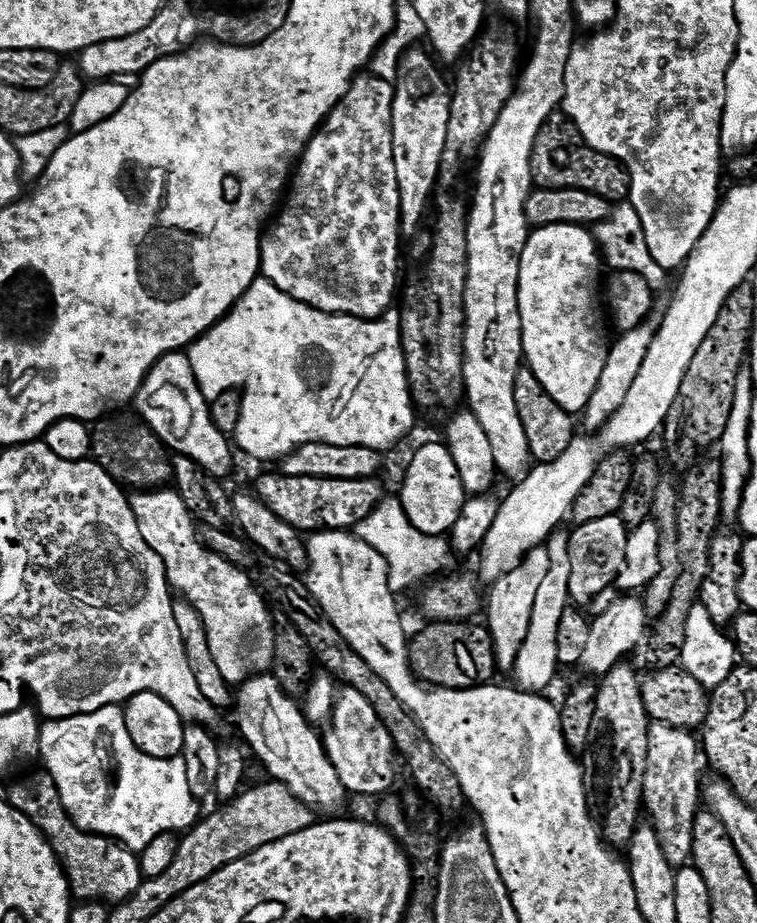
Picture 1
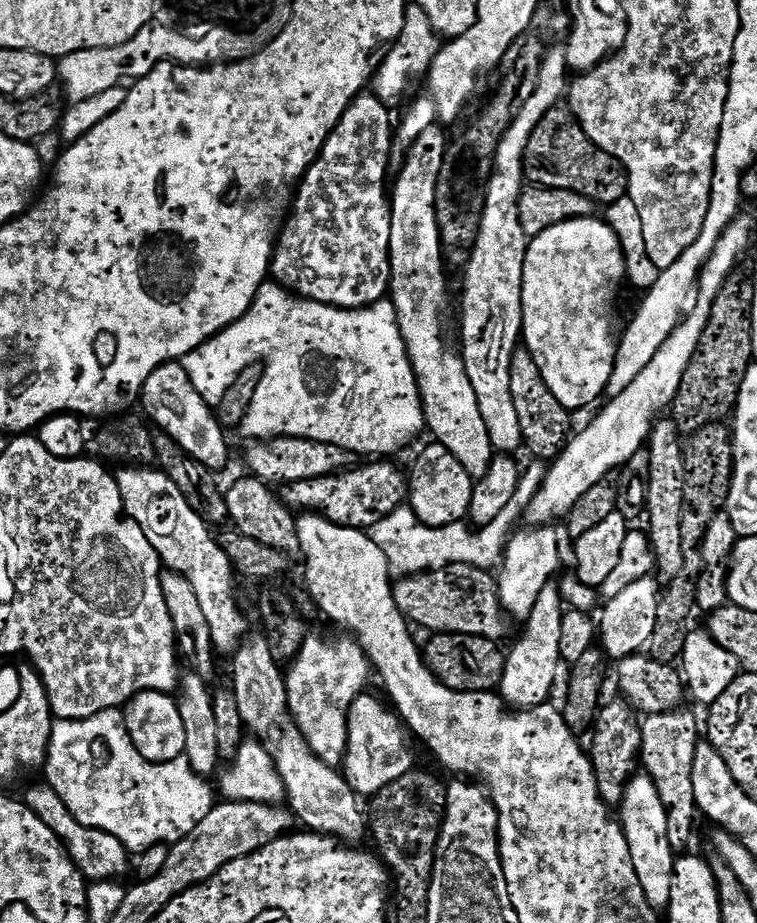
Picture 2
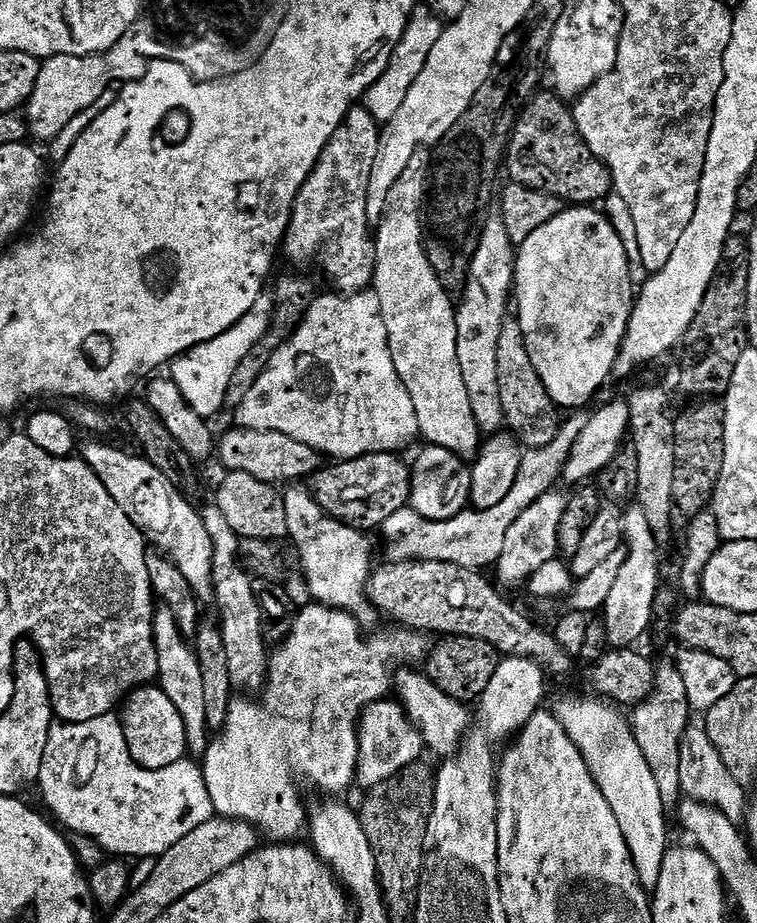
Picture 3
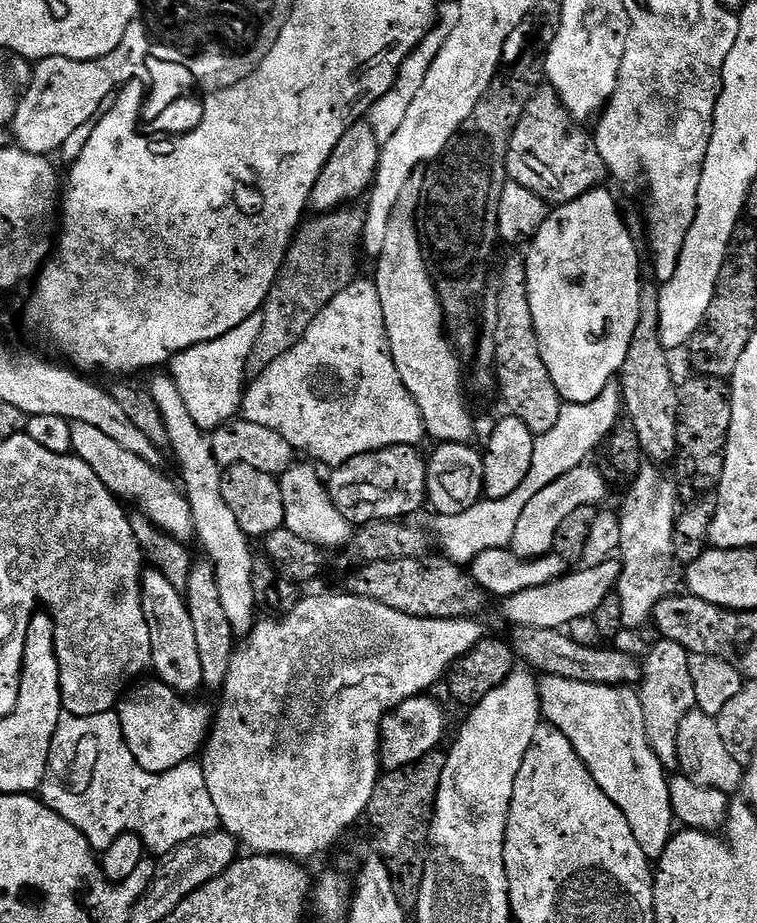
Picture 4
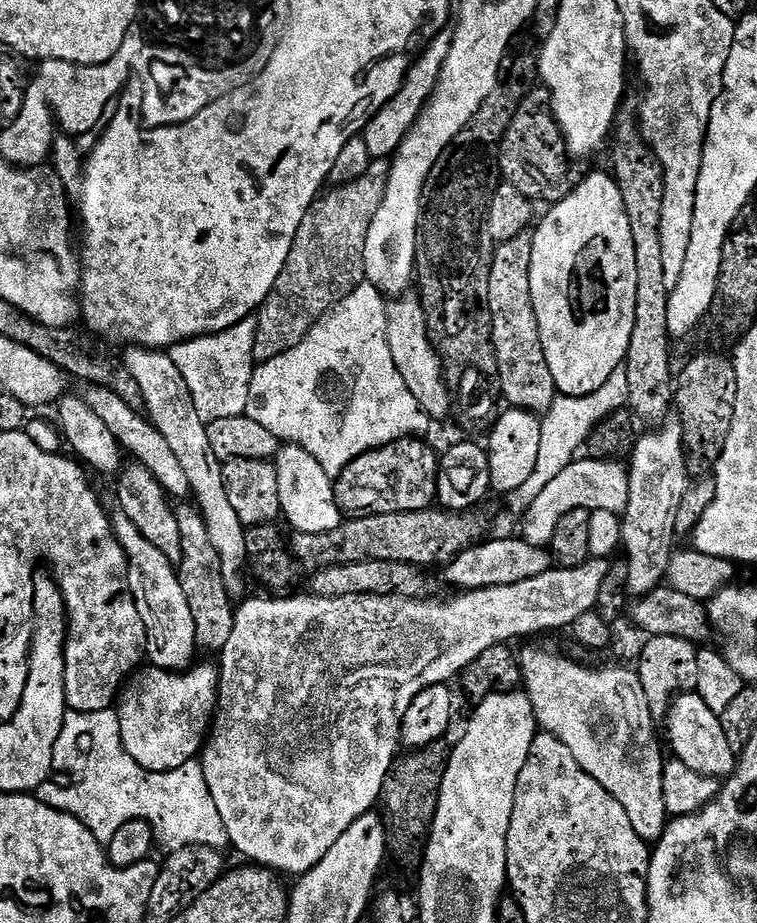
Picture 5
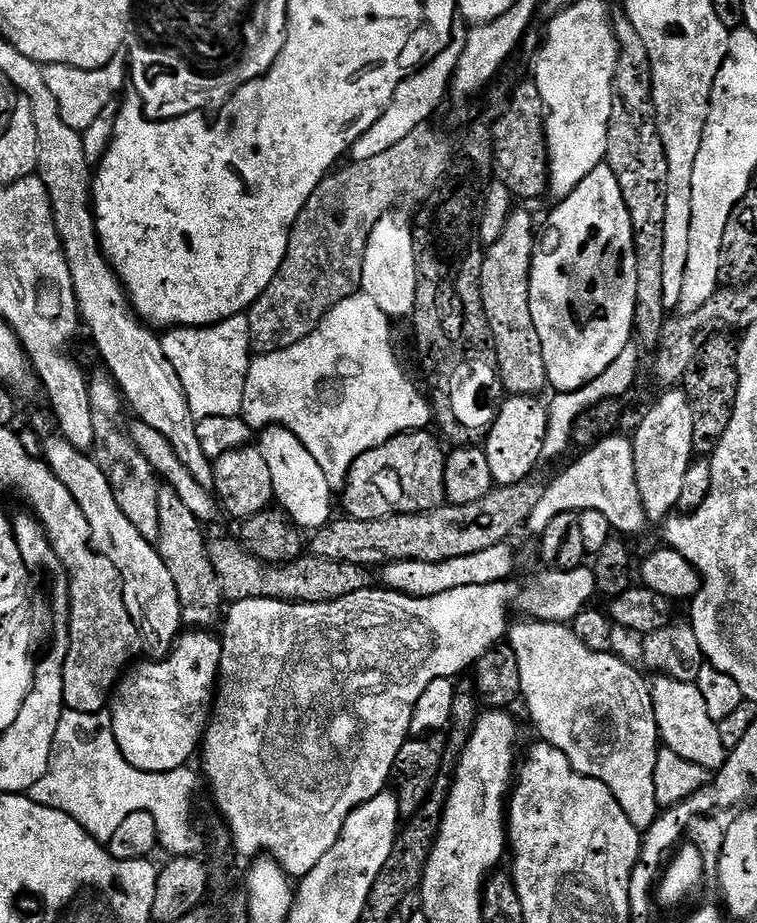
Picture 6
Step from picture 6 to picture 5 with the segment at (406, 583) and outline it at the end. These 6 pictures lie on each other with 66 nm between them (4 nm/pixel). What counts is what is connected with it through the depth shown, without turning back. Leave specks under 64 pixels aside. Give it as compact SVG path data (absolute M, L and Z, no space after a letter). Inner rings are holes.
M511 536L488 538L473 544L460 552L445 567L444 572L447 580L452 585L460 587L460 590L476 591L528 581L548 572L553 566L552 555L545 547L532 546L521 537Z

